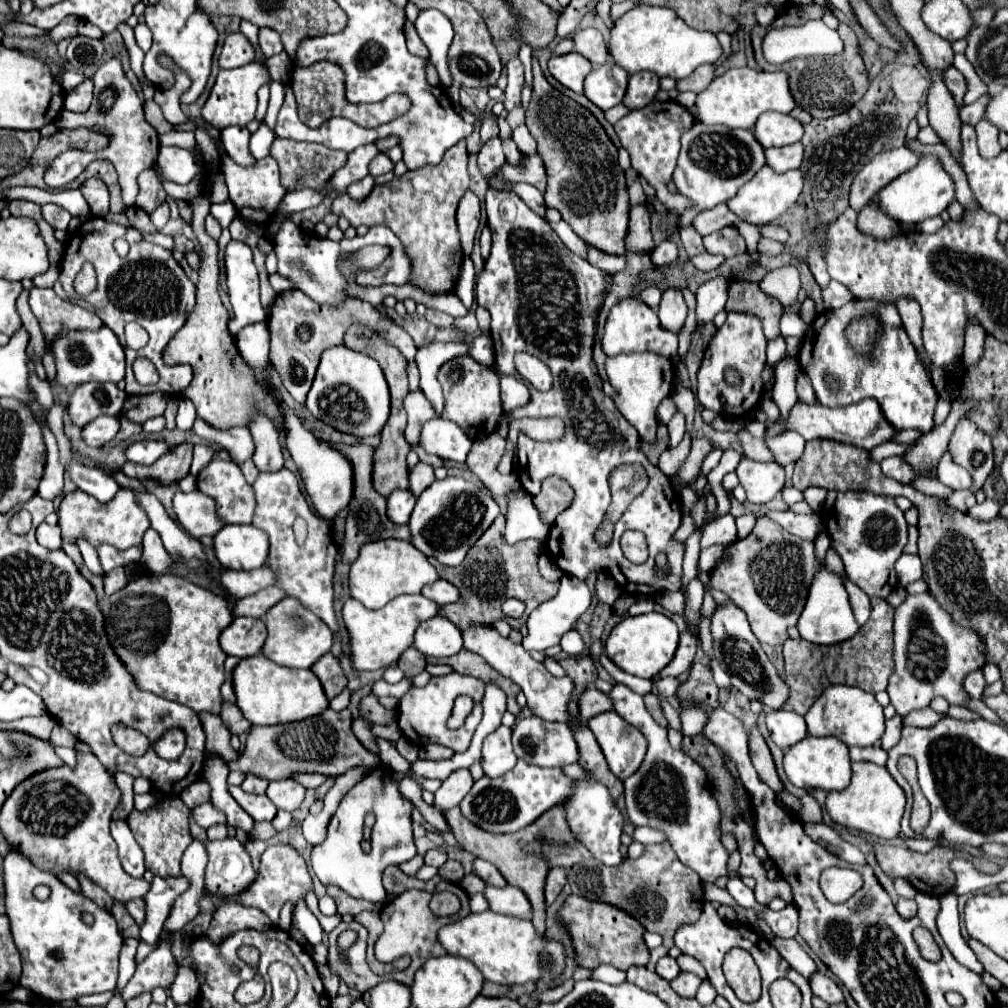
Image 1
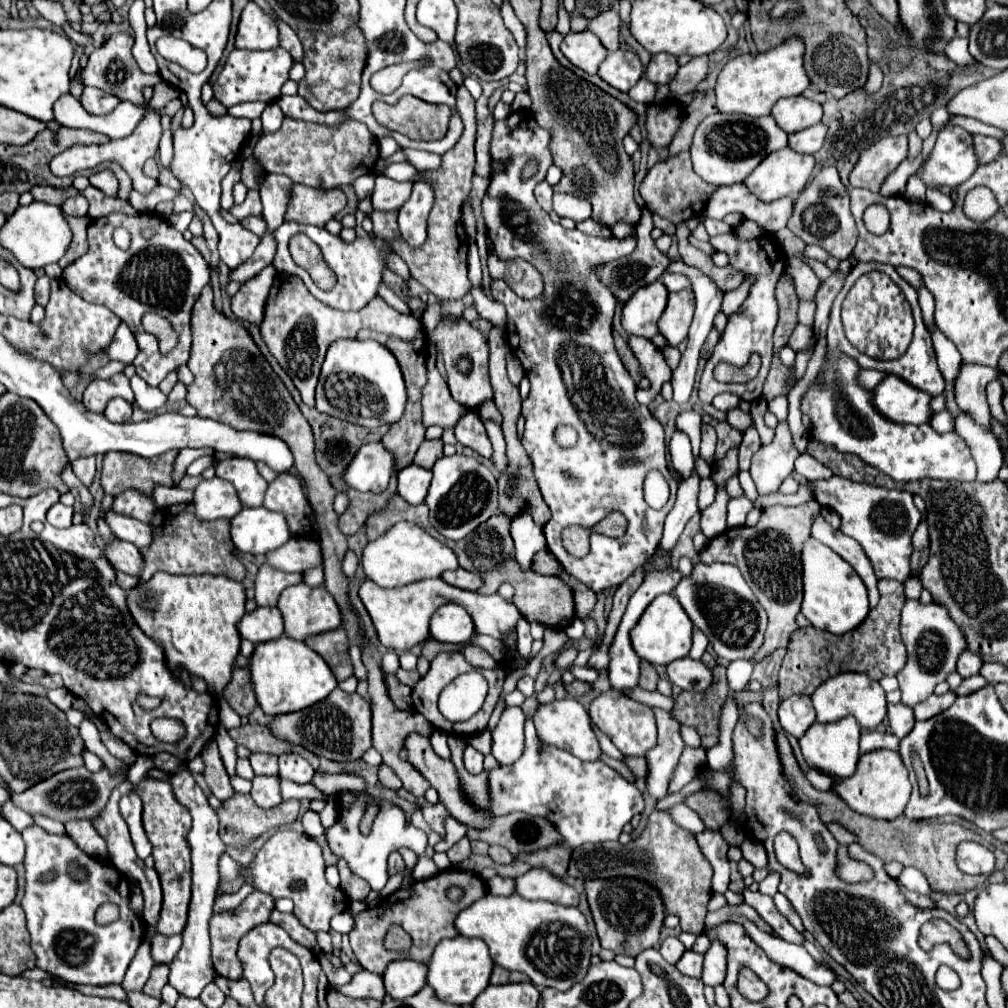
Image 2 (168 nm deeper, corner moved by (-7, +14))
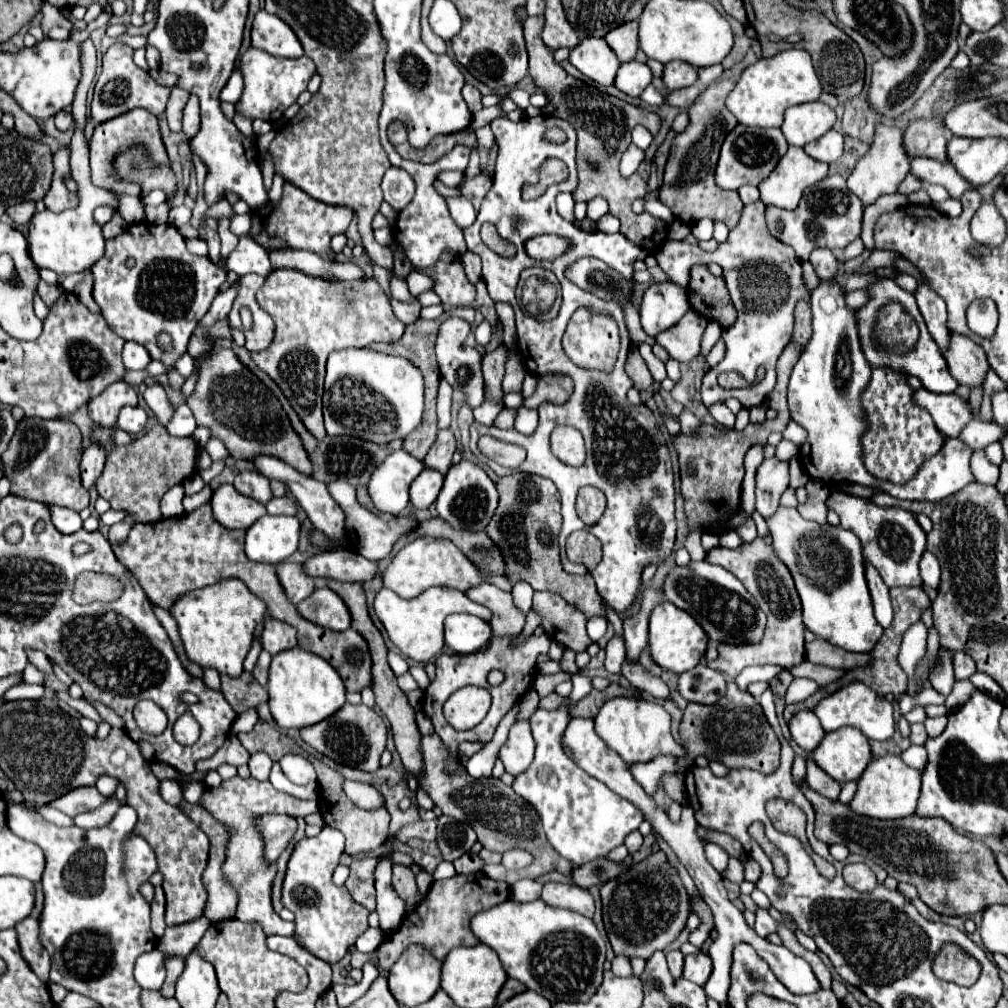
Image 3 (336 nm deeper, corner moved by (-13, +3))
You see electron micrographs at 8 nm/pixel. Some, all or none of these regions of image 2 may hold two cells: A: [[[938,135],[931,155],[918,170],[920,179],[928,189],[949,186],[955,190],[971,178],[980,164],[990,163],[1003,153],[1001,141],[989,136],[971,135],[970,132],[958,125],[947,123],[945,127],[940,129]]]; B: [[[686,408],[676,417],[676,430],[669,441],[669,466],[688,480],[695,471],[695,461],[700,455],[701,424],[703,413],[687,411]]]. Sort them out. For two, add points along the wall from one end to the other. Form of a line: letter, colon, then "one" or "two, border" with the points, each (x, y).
A: two, border (972, 135), (971, 144), (974, 148), (975, 157), (980, 163)
B: two, border (676, 429), (678, 428), (683, 431), (688, 437), (695, 460)

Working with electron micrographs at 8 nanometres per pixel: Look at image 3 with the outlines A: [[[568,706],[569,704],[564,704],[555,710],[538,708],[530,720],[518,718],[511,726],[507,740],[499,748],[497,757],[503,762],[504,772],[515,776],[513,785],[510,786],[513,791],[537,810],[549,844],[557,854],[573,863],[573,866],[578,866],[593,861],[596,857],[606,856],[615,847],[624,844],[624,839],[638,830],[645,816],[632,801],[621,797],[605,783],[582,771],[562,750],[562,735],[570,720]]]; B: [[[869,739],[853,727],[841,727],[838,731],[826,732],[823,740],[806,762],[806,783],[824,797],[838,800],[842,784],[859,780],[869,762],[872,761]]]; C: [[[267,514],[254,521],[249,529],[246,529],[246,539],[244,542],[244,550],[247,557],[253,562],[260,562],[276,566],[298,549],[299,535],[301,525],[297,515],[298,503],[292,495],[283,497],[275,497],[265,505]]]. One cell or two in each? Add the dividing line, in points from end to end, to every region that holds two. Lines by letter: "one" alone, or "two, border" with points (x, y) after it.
A: two, border (530, 720), (530, 730), (535, 746), (533, 759), (522, 772), (515, 776)
B: two, border (811, 758), (826, 774), (842, 783)
C: two, border (267, 514), (281, 515), (294, 516)

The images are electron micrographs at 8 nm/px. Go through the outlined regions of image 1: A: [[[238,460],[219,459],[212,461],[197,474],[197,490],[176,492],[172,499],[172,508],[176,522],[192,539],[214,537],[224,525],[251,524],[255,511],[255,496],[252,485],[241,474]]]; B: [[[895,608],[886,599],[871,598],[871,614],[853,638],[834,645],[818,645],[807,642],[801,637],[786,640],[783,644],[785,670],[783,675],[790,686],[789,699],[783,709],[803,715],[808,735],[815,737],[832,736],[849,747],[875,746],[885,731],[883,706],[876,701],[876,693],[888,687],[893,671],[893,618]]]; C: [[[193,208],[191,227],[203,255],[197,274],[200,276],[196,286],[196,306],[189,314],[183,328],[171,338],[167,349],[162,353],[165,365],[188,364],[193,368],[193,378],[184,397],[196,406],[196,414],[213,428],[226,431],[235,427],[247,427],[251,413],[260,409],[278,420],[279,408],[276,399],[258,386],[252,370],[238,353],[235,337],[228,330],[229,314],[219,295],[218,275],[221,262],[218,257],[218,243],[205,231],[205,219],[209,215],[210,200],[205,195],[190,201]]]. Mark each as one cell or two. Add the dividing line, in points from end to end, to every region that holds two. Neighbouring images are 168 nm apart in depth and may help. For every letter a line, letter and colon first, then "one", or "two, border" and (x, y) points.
A: two, border (197, 489), (212, 499), (215, 503), (215, 514), (225, 524)
B: two, border (874, 695), (861, 687), (835, 683), (830, 685), (811, 704), (805, 715)
C: one

